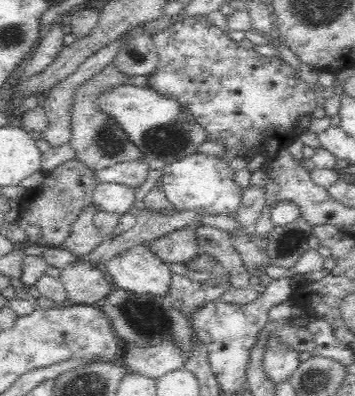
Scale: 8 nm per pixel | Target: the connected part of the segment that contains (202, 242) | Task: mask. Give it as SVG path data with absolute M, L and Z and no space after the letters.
M201 226L195 230L199 256L212 256L220 264L221 270L229 272L230 282L234 287L244 288L249 285L252 273L245 270L243 258L233 245L232 238L224 231Z

